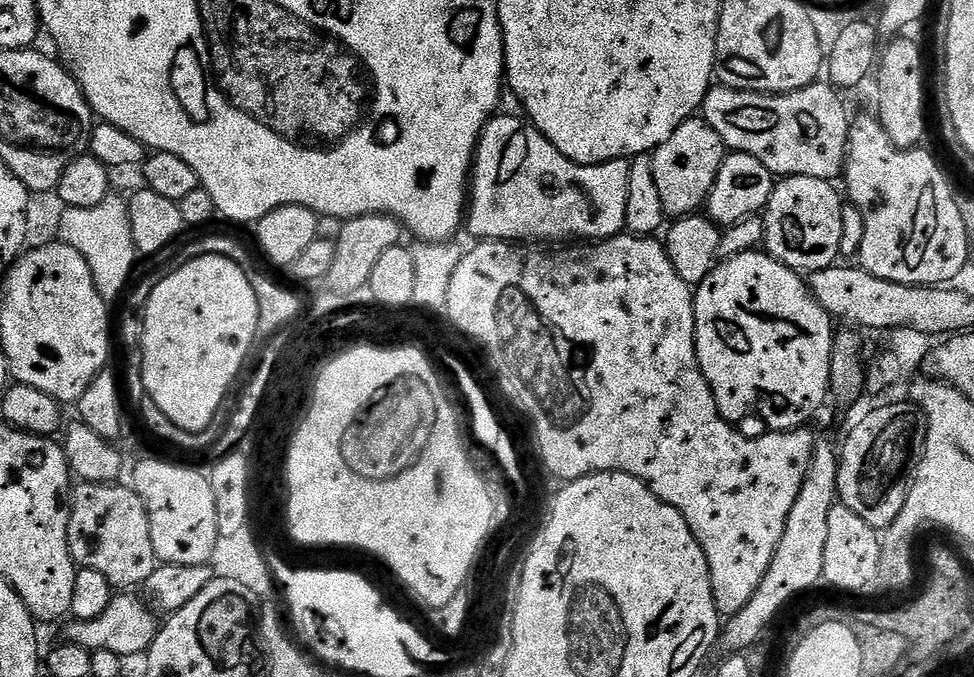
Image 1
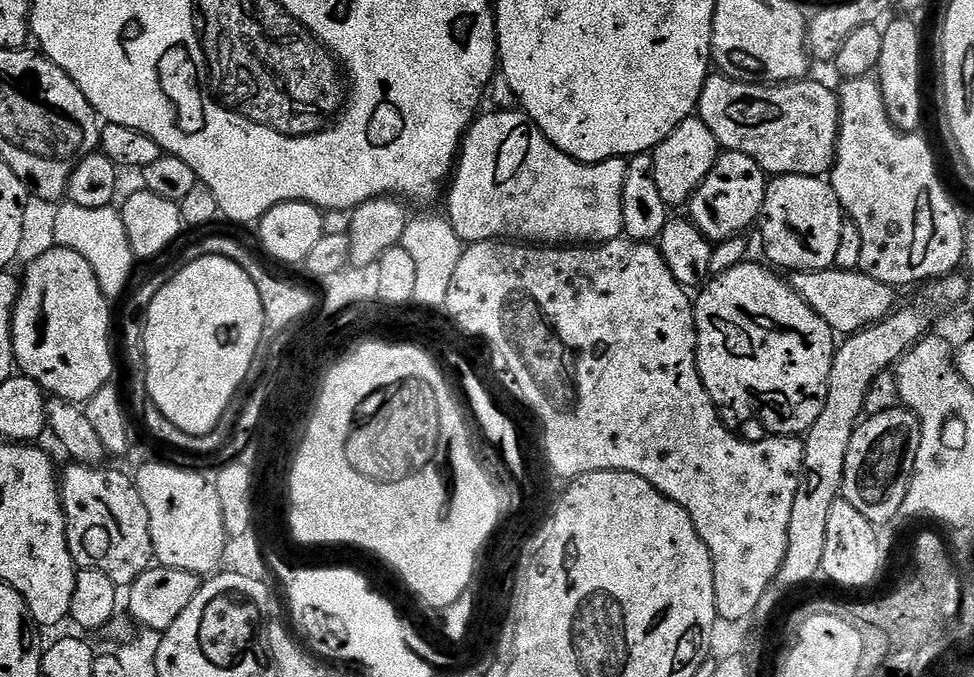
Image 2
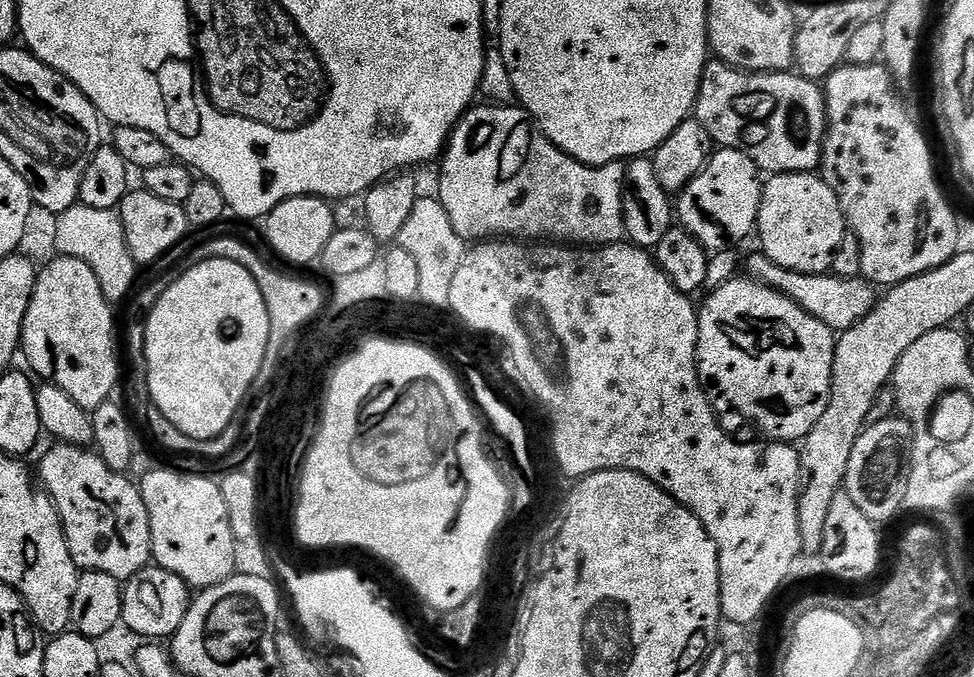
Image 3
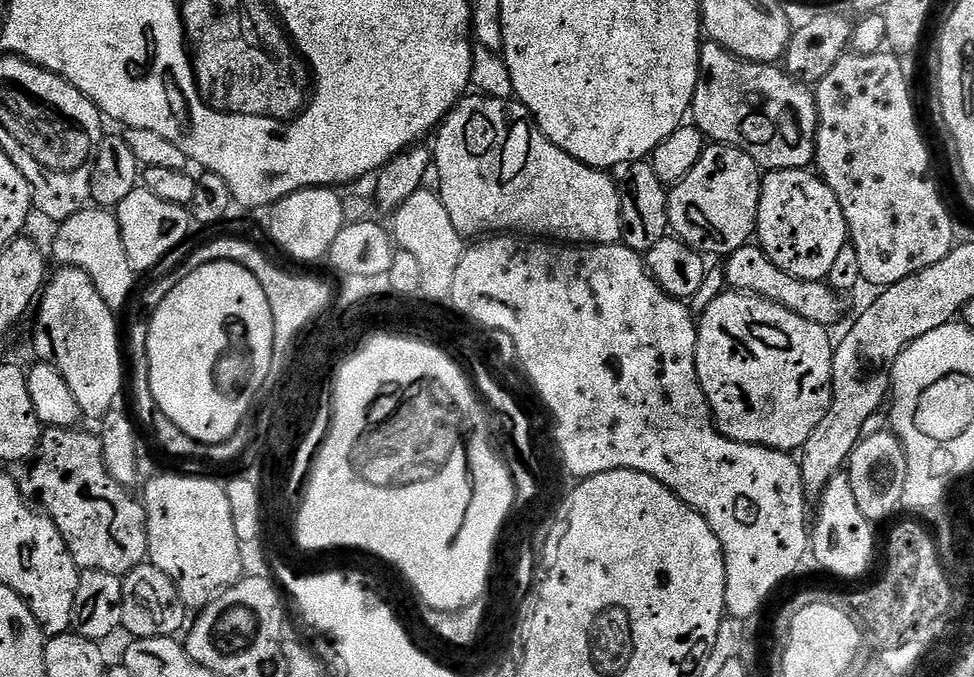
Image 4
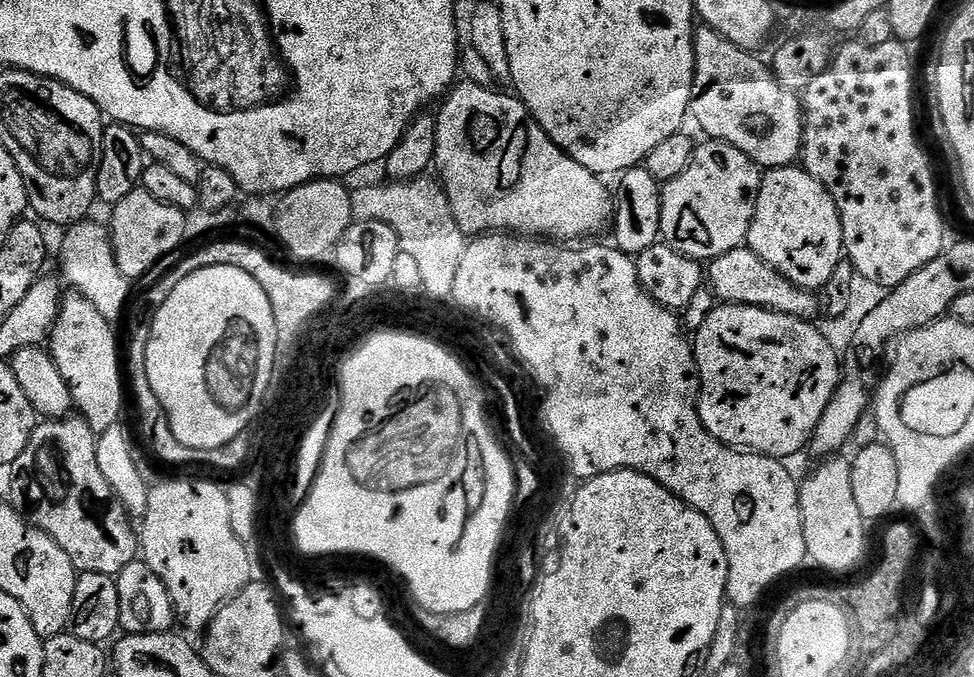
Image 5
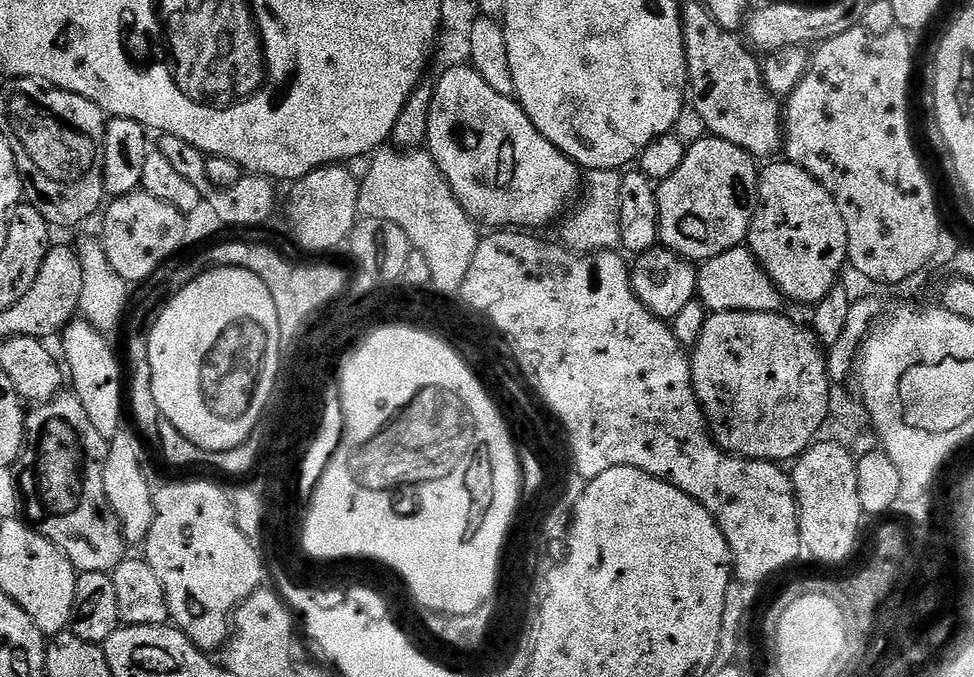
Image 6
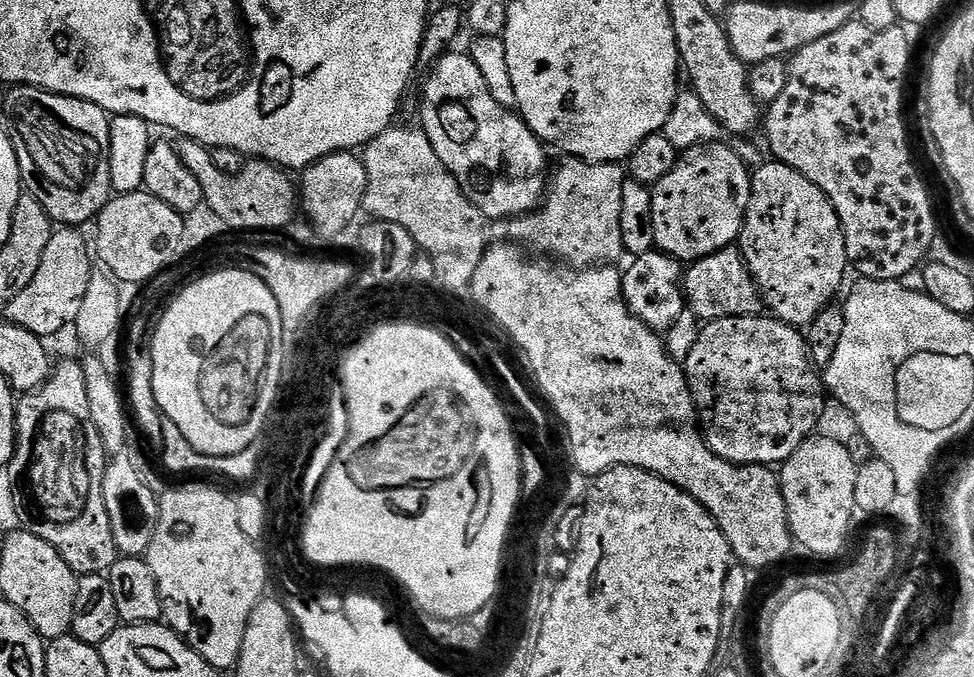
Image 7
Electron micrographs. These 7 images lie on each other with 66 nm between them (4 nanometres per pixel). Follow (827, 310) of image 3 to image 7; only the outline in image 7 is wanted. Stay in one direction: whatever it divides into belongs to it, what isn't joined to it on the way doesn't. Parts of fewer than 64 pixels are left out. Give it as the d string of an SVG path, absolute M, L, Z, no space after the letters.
M739 247L723 248L701 260L693 260L684 274L684 295L687 307L700 321L722 318L746 318L762 312L760 291L750 274Z

